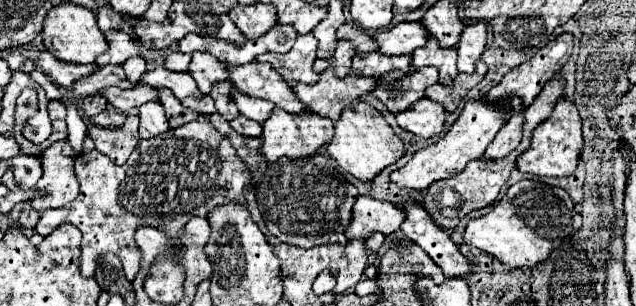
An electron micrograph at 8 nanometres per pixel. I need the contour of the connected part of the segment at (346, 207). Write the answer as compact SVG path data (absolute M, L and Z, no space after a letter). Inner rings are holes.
M214 113L210 121L218 131L224 131L232 147L236 149L238 157L248 165L252 173L254 193L258 199L258 209L264 217L268 231L274 237L304 249L328 243L338 245L348 243L344 231L352 221L352 203L356 203L358 199L358 189L346 179L346 175L340 171L340 165L332 157L324 155L310 155L304 159L280 157L278 161L268 163L260 153L260 139L236 135L236 131L232 131L228 121L220 113Z

